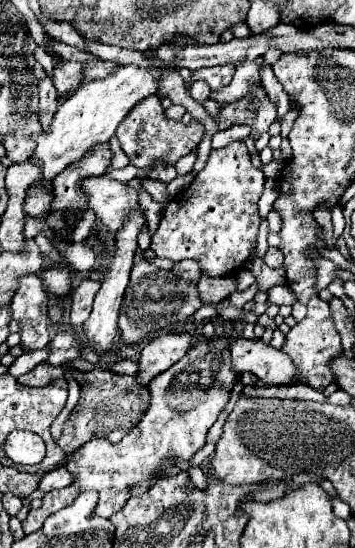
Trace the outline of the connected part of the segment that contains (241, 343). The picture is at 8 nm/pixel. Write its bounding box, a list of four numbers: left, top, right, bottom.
[228,337,296,385]

